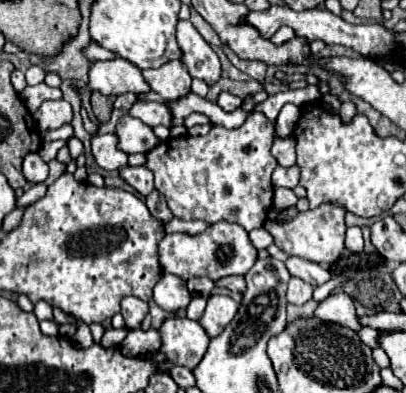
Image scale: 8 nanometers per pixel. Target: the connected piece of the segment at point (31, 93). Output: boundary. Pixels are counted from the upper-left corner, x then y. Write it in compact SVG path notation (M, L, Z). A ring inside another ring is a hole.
M39 83L35 87L25 87L21 93L19 93L23 105L29 109L29 113L35 113L43 101L47 99L61 99L61 89L53 89L53 87L47 87L45 83Z

